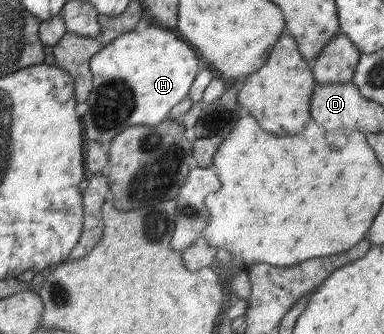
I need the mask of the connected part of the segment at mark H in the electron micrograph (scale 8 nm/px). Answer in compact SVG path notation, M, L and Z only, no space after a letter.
M148 26L144 31L131 30L119 34L109 45L95 53L90 59L92 71L92 90L89 97L77 104L78 115L85 115L85 139L89 142L111 142L129 125L157 125L165 119L165 115L185 99L191 83L199 71L199 59L195 51L181 41L171 29L161 29L161 26Z

